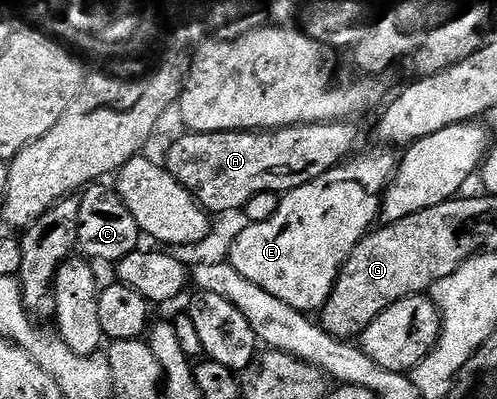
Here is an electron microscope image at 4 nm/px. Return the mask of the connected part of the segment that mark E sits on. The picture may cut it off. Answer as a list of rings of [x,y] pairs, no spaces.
[[[365,155],[362,159],[350,158],[340,167],[333,167],[323,177],[315,177],[299,189],[286,191],[280,196],[281,204],[270,220],[262,223],[249,223],[233,239],[229,247],[227,261],[247,281],[255,281],[259,289],[267,289],[271,297],[291,305],[291,309],[304,313],[317,313],[325,302],[333,296],[333,287],[341,275],[341,266],[351,257],[353,250],[374,230],[381,215],[383,196],[389,189],[399,166],[398,156]]]

